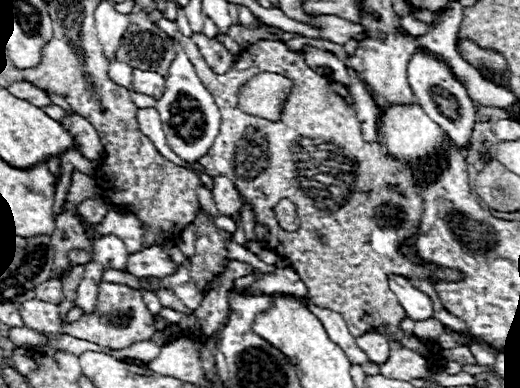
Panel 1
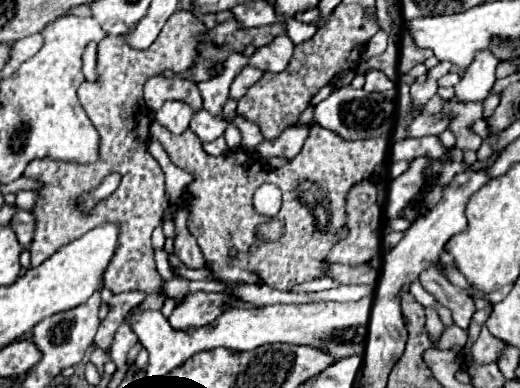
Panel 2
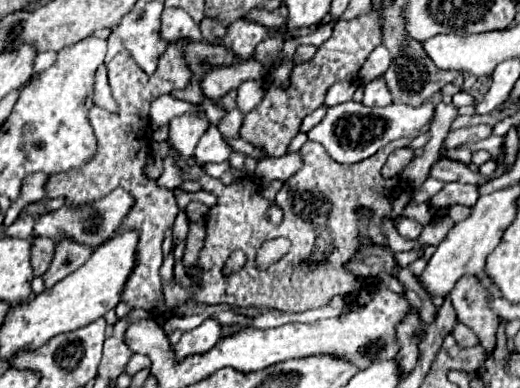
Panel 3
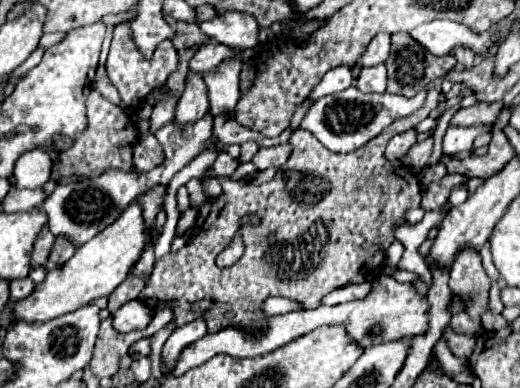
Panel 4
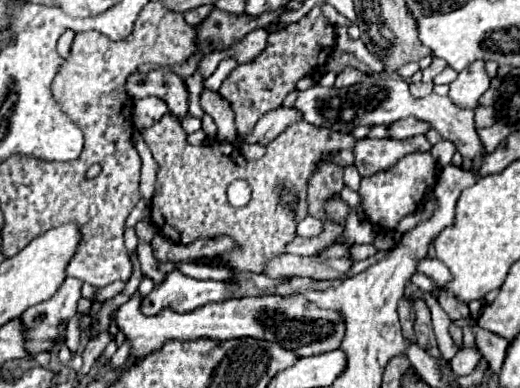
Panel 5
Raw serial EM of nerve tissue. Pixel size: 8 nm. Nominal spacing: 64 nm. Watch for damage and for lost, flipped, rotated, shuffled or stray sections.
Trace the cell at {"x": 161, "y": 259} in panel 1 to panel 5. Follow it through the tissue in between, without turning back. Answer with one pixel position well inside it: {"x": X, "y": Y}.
{"x": 148, "y": 111}

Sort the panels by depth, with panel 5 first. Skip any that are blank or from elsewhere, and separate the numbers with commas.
5, 2, 3, 4, 1

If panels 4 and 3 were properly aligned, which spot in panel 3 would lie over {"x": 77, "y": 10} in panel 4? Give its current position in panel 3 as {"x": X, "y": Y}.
{"x": 79, "y": 27}

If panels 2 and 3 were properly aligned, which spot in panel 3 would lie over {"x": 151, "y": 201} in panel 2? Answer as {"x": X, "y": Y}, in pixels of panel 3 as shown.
{"x": 159, "y": 219}

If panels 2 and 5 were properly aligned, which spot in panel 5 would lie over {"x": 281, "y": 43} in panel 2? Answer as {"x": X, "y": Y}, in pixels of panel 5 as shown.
{"x": 256, "y": 37}

